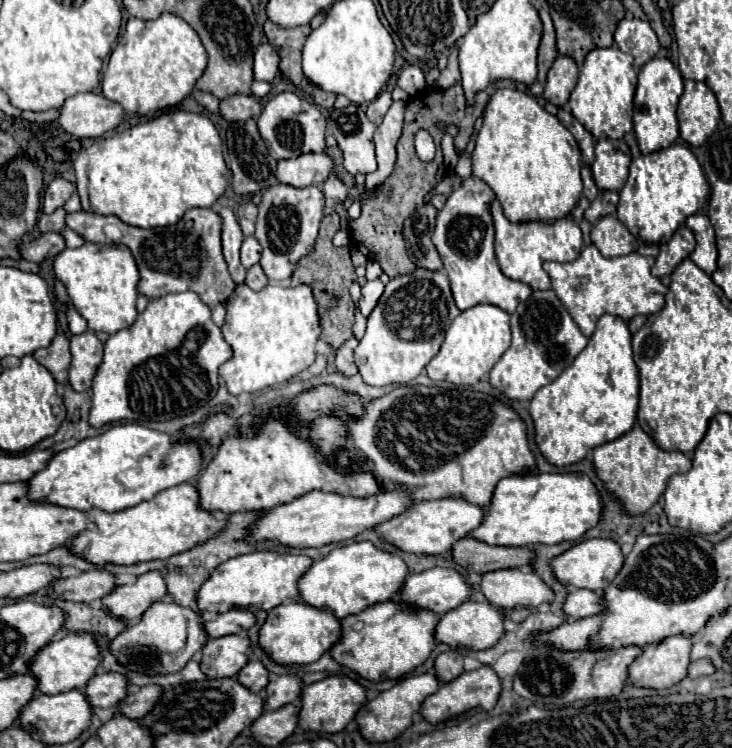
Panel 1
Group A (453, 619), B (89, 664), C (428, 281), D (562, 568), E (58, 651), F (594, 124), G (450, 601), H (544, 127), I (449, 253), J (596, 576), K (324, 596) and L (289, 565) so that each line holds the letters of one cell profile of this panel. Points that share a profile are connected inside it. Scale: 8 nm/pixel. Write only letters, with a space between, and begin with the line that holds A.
A
B E
C
D J
F
G
H
I
K
L

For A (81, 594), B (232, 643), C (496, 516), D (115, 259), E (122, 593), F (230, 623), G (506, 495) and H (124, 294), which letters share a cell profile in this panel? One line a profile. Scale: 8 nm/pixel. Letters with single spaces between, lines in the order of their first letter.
A
B
C G
D H
E
F

